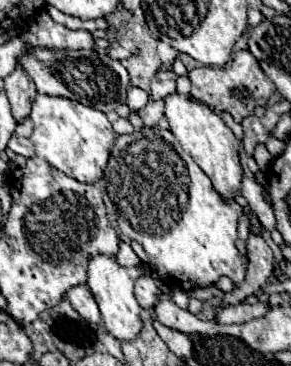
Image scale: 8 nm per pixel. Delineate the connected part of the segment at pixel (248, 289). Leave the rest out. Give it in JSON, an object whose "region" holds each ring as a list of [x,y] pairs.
{"region":[[[250,233],[246,249],[248,249],[248,257],[250,257],[246,279],[244,279],[244,283],[238,289],[234,289],[232,293],[224,295],[224,299],[222,299],[224,305],[220,305],[218,311],[222,307],[226,307],[226,305],[242,303],[248,295],[254,295],[256,291],[260,291],[266,285],[266,281],[272,277],[272,273],[274,273],[272,249],[266,245],[266,241],[260,235]]]}

